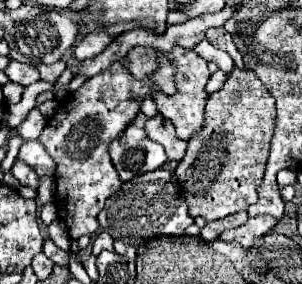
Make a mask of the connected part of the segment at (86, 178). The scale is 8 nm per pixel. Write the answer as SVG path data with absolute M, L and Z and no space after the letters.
M160 58L160 70L154 72L146 82L134 80L126 66L114 62L108 70L92 76L76 92L68 94L68 104L60 104L58 112L48 120L46 128L38 136L46 152L58 164L56 170L56 198L58 218L66 224L70 240L76 242L82 234L94 234L98 230L98 212L104 208L106 198L120 190L122 182L108 156L108 144L120 136L122 128L140 110L140 100L150 96L154 90L166 94L174 92L174 64Z

